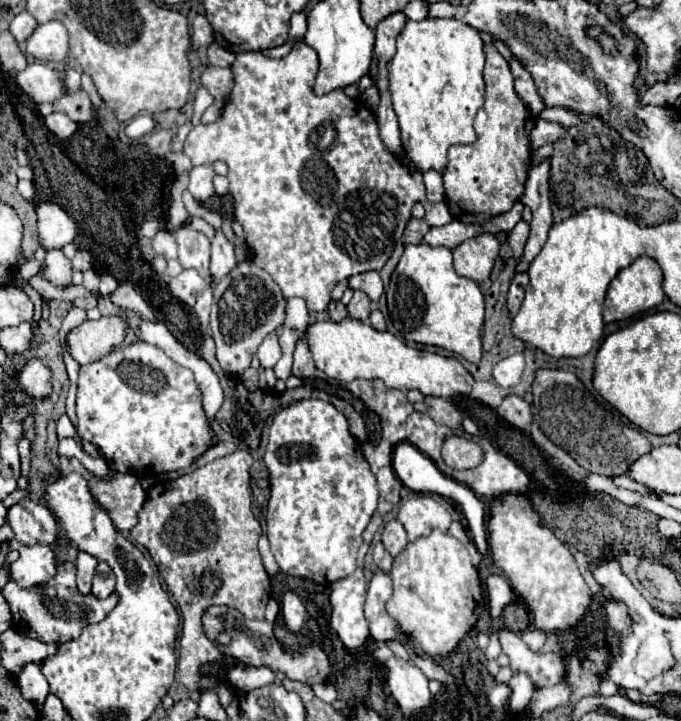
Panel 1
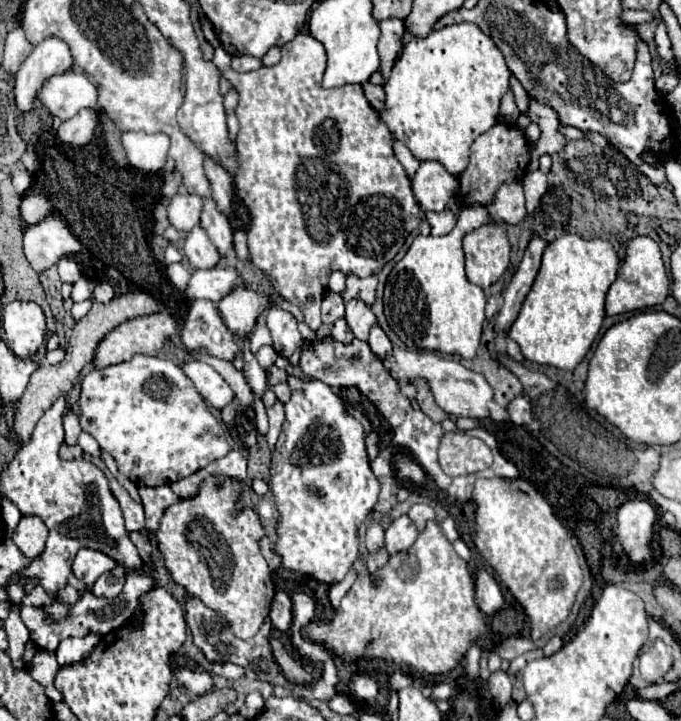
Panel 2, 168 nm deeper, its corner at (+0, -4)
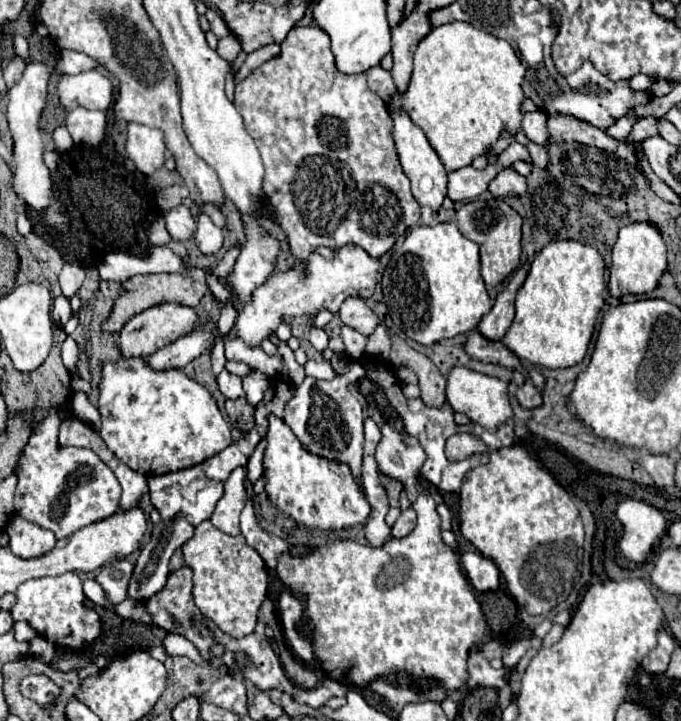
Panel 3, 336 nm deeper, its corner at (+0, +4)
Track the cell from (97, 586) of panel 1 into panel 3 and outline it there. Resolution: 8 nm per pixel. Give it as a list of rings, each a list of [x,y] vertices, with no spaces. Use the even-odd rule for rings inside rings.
[[[120,559],[120,561],[104,565],[98,571],[96,581],[102,585],[106,597],[112,603],[120,603],[126,599],[126,587],[128,587],[128,581],[132,577],[132,569],[134,569],[134,565],[130,561]]]

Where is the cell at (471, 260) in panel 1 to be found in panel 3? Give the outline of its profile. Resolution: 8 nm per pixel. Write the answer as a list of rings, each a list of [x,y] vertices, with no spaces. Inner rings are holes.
[[[490,193],[478,197],[480,201],[466,203],[456,213],[456,225],[460,233],[480,247],[480,273],[488,287],[502,283],[518,265],[520,265],[520,239],[522,239],[522,219],[520,215],[506,205],[502,199],[494,199]]]

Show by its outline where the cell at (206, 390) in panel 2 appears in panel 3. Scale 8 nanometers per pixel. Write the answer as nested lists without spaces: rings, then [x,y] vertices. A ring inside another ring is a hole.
[[[226,369],[216,377],[216,383],[218,383],[218,389],[228,397],[228,399],[238,399],[244,395],[244,389],[242,389],[242,379],[234,373],[228,373]]]

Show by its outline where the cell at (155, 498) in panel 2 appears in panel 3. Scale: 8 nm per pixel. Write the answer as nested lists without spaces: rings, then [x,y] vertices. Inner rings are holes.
[[[272,377],[270,379],[270,387],[264,393],[264,399],[256,405],[256,425],[252,431],[246,433],[244,439],[240,439],[238,443],[232,443],[230,447],[226,447],[222,453],[210,457],[208,461],[194,465],[190,469],[182,469],[176,473],[166,473],[166,475],[158,475],[158,477],[150,477],[148,479],[148,487],[150,487],[150,499],[152,505],[158,509],[160,513],[160,523],[154,525],[152,537],[148,541],[148,545],[140,551],[140,557],[136,561],[130,585],[128,585],[128,597],[144,603],[148,601],[154,593],[160,593],[166,585],[168,579],[168,561],[172,557],[172,553],[182,547],[194,533],[194,527],[198,523],[202,523],[204,519],[208,519],[214,511],[216,501],[222,497],[224,491],[224,481],[230,475],[230,471],[238,465],[246,465],[248,457],[252,455],[254,447],[258,445],[258,441],[262,439],[262,435],[268,429],[268,415],[274,413],[278,417],[284,415],[284,405],[286,401],[292,397],[294,387],[284,381],[282,377]]]

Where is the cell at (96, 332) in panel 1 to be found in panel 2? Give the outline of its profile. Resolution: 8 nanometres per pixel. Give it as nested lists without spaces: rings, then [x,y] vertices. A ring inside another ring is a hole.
[[[152,313],[146,317],[136,317],[130,321],[124,321],[122,325],[118,325],[118,329],[114,329],[110,335],[106,335],[100,345],[98,345],[98,353],[94,357],[96,367],[108,367],[108,365],[116,365],[122,361],[130,361],[134,355],[142,353],[142,355],[156,355],[164,343],[176,335],[176,319],[170,313]]]

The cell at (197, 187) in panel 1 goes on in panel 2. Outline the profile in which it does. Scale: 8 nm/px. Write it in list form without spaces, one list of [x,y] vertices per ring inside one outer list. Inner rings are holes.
[[[190,193],[176,195],[168,205],[168,221],[178,231],[192,231],[202,213],[202,199]]]

